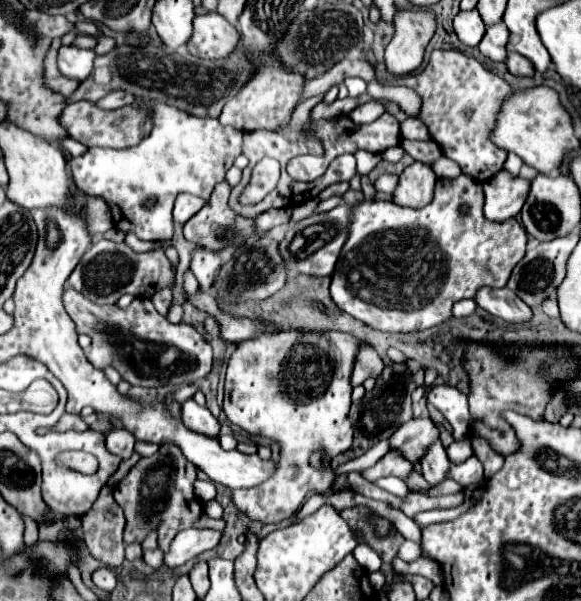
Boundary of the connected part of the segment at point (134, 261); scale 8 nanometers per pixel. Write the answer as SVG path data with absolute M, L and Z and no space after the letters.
M97 239L89 245L79 265L69 277L69 285L81 295L89 297L95 305L115 305L123 293L133 297L153 297L161 289L173 289L177 265L173 265L163 249L149 253L135 253L125 241L115 243L109 239Z

